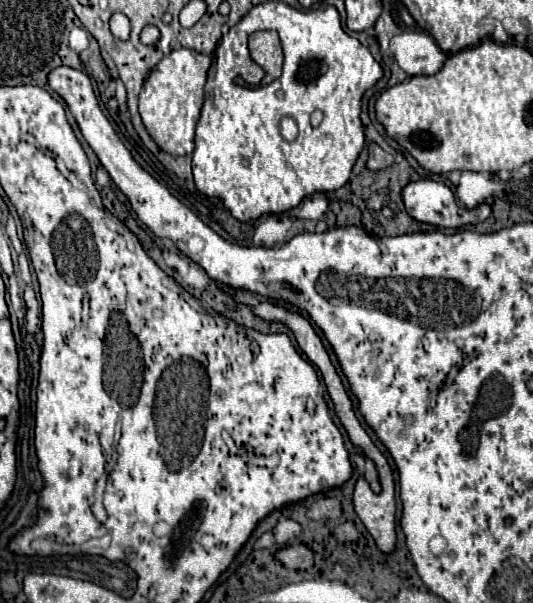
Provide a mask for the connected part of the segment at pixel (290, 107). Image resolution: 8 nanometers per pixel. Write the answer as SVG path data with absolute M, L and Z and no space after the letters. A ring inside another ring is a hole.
M263 2L251 8L249 14L243 16L241 22L221 38L217 50L213 52L213 64L205 84L205 102L195 128L193 178L197 190L205 196L221 198L233 218L247 222L263 214L281 214L289 208L295 208L305 196L311 196L315 192L333 192L341 188L349 180L351 168L365 146L363 126L359 118L361 98L365 90L369 90L381 76L383 70L371 52L341 28L337 8L329 6L325 10L297 10L285 2ZM257 30L275 30L279 34L285 52L283 74L273 84L259 88L247 88L235 82L213 82L213 78L221 76L229 80L241 76L247 84L257 84L259 72L255 72L257 66L253 66L247 50L247 36ZM313 110L323 112L323 122L317 128L313 128L309 122ZM283 116L291 116L299 126L299 136L293 142L287 142L279 132L279 122Z

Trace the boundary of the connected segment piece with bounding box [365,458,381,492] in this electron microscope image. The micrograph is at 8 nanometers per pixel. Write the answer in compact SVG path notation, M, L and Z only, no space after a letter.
M369 458L365 460L365 478L369 480L369 484L371 484L371 488L373 488L375 492L379 492L379 490L381 490L379 480L377 480L377 470L375 470L375 464L373 464Z

